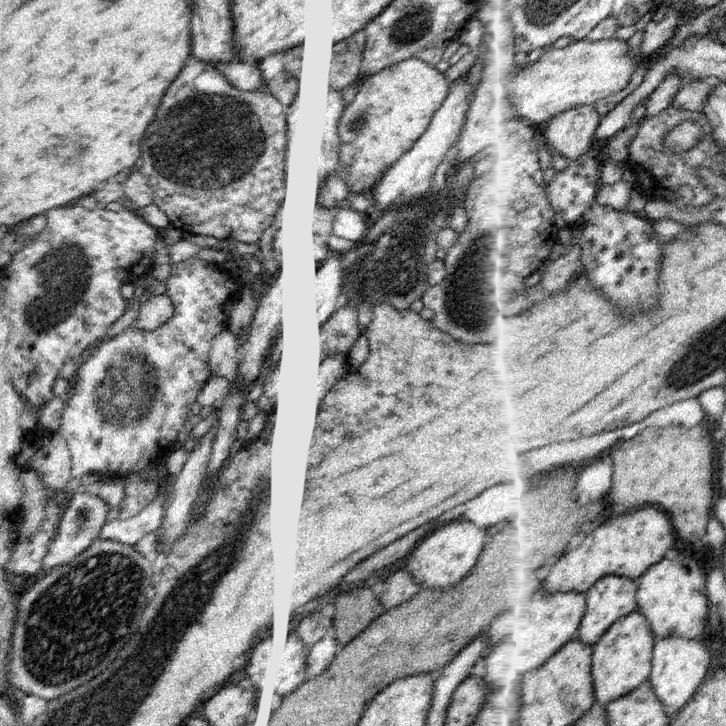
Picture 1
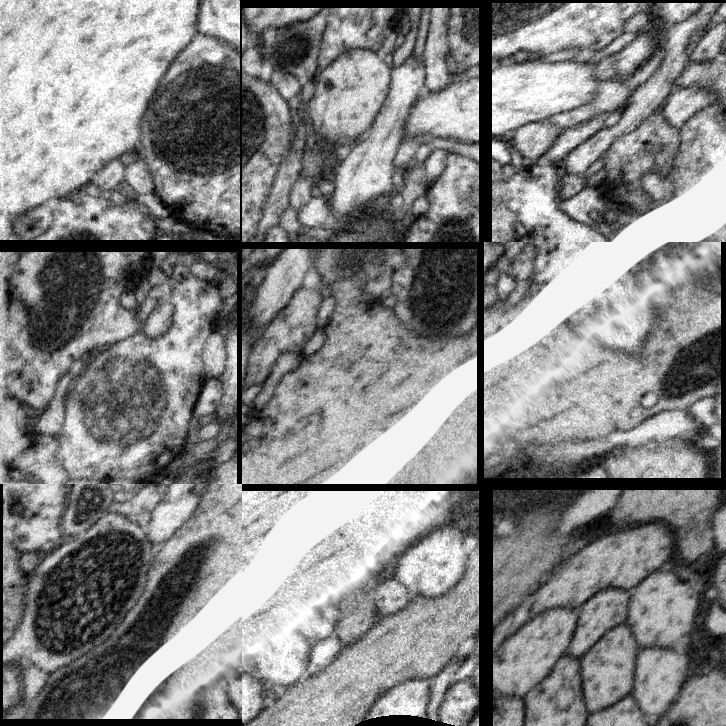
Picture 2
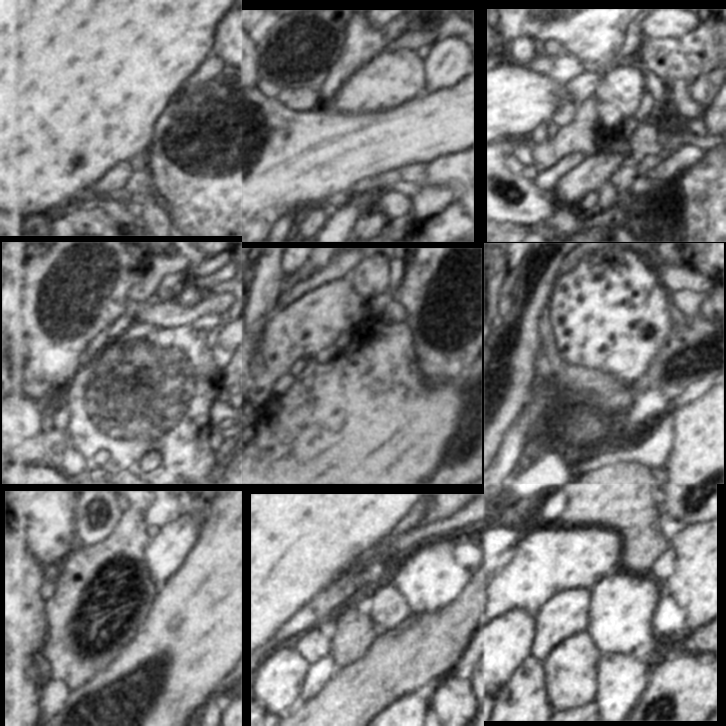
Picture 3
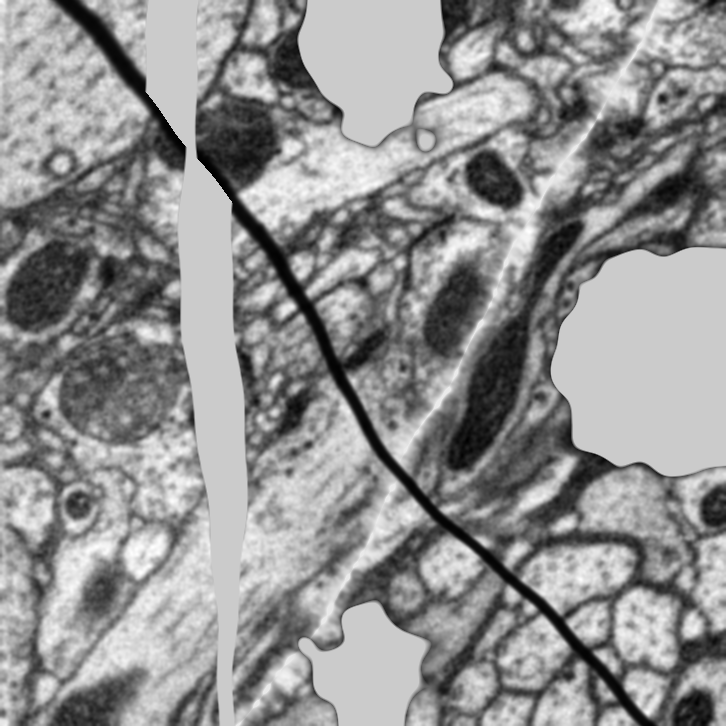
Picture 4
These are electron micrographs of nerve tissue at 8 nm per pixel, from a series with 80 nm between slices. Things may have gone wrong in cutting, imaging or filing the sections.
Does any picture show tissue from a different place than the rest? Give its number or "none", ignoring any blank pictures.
none

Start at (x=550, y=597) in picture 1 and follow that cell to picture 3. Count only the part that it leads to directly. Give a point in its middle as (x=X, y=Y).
(x=485, y=664)

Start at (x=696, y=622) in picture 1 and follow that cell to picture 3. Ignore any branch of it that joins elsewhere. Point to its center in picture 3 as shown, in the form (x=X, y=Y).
(x=623, y=606)

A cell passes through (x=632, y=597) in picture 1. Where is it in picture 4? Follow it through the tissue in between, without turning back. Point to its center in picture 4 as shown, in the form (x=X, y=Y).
(x=590, y=626)

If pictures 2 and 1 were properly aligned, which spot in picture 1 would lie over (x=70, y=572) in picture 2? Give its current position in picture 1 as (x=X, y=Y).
(x=58, y=596)

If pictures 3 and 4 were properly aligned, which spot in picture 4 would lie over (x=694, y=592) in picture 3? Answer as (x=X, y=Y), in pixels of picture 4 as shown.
(x=725, y=598)

